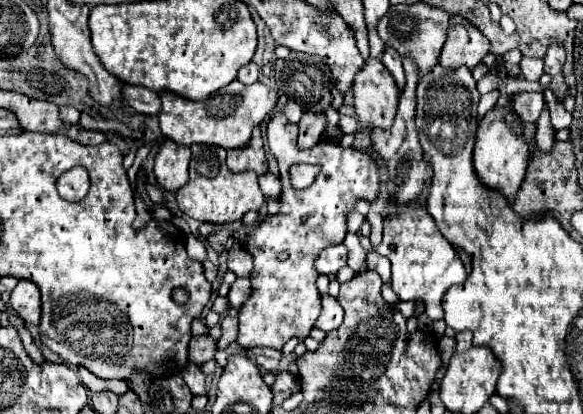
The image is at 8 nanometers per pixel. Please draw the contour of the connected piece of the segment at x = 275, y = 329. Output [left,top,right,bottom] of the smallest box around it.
[237,114,379,350]

